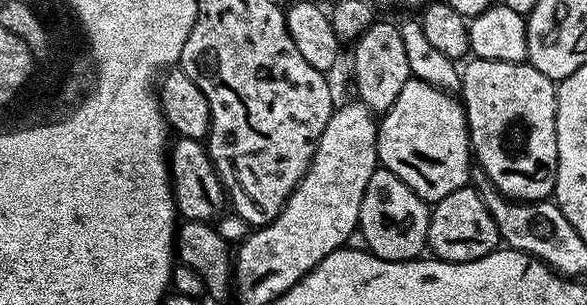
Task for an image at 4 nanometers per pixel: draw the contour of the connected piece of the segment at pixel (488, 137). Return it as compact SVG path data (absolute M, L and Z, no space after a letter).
M473 57L471 61L463 63L465 66L462 66L458 94L462 99L462 105L468 115L468 141L471 153L474 155L475 165L477 162L478 165L476 166L484 172L495 189L512 201L537 202L549 199L555 193L558 172L558 140L556 139L557 83L553 79L542 76L542 72L535 70L527 61L503 62L502 60L486 60L485 58L478 57Z

